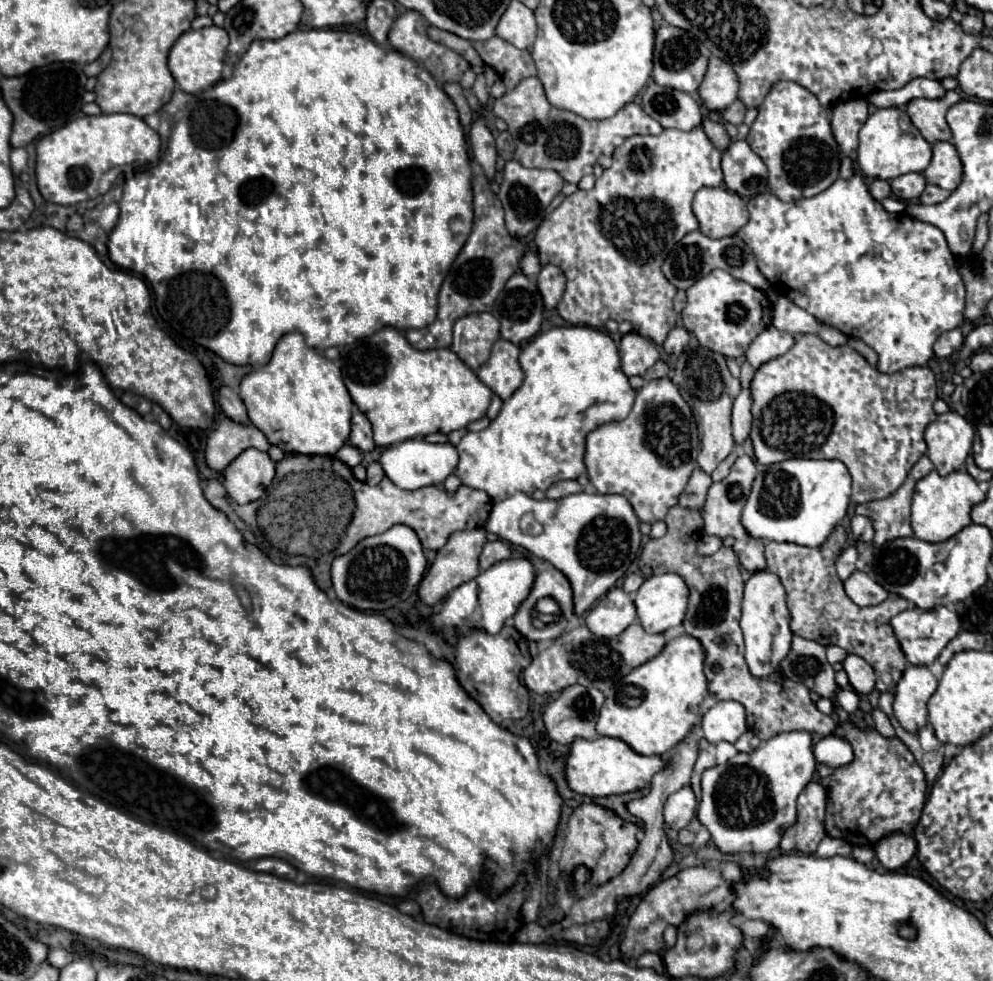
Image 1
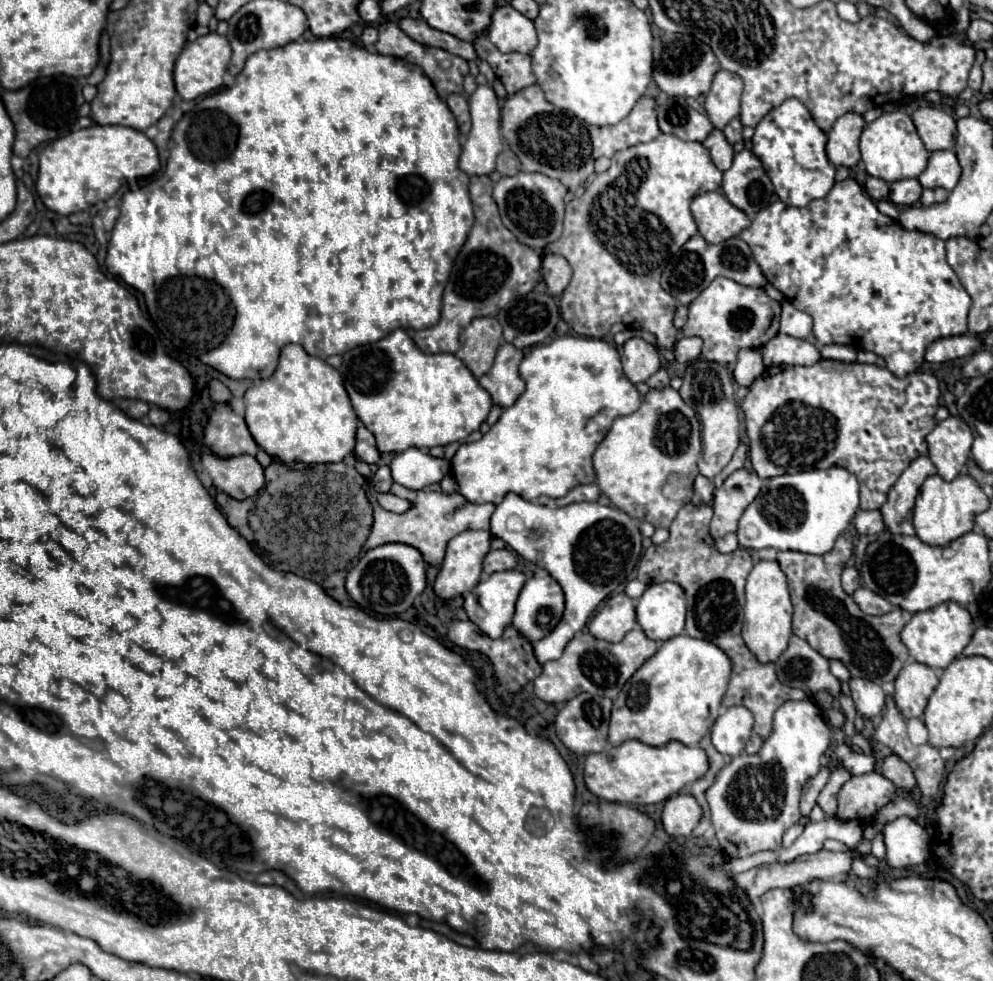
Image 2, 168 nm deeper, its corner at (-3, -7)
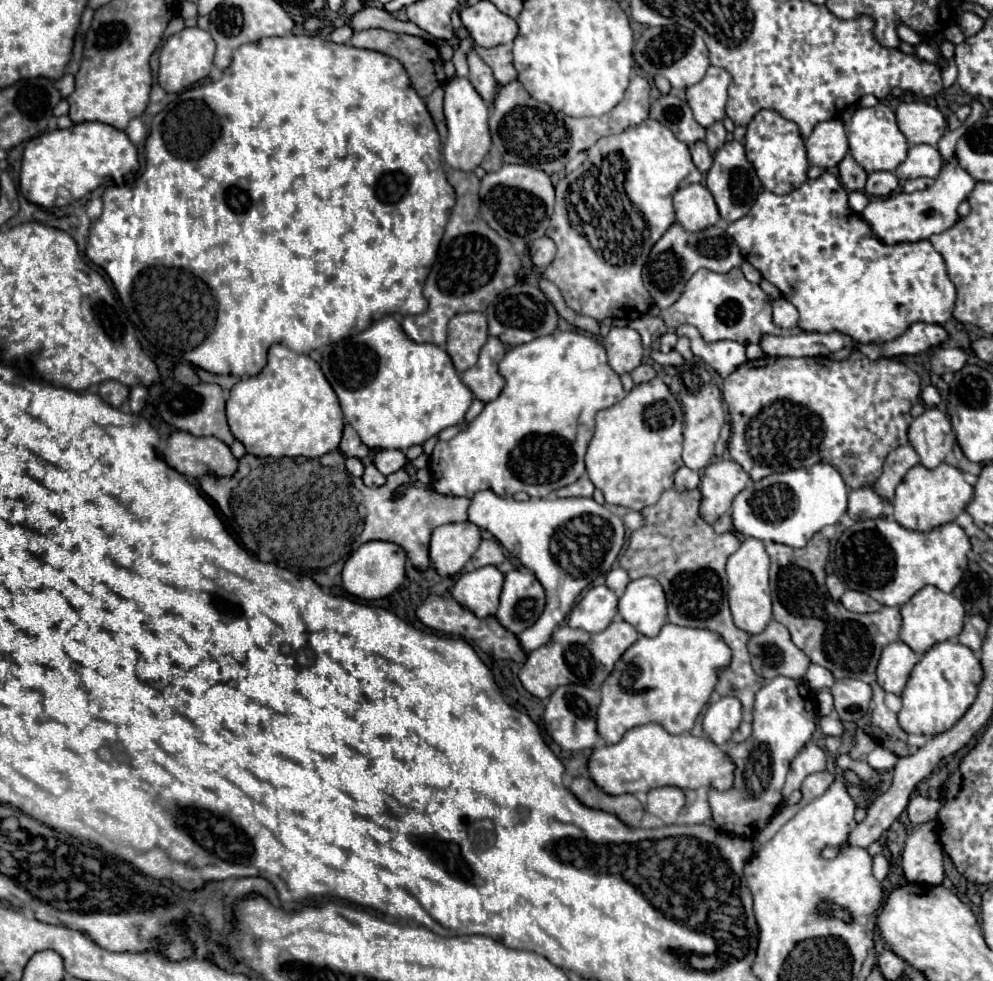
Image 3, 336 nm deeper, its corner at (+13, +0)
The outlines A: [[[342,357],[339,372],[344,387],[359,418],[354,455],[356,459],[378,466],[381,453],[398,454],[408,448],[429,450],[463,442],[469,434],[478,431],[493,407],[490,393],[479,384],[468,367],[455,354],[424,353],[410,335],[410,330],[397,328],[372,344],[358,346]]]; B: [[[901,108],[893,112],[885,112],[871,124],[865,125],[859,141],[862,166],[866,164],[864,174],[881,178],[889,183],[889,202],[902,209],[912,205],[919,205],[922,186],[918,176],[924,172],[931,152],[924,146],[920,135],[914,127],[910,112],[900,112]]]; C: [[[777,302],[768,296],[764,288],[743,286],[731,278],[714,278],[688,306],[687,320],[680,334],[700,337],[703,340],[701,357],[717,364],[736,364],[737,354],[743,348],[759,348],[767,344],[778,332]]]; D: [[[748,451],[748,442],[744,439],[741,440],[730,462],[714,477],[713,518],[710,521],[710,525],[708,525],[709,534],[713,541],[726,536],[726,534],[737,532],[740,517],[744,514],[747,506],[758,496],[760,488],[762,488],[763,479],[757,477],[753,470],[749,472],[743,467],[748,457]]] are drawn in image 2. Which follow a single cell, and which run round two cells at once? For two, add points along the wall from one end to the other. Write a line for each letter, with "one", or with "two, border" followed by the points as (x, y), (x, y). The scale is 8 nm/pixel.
A: two, border (359, 422), (373, 435), (376, 447), (381, 452)
B: two, border (916, 179), (914, 177), (903, 178), (889, 183)
C: one
D: two, border (743, 467), (734, 470), (715, 487)

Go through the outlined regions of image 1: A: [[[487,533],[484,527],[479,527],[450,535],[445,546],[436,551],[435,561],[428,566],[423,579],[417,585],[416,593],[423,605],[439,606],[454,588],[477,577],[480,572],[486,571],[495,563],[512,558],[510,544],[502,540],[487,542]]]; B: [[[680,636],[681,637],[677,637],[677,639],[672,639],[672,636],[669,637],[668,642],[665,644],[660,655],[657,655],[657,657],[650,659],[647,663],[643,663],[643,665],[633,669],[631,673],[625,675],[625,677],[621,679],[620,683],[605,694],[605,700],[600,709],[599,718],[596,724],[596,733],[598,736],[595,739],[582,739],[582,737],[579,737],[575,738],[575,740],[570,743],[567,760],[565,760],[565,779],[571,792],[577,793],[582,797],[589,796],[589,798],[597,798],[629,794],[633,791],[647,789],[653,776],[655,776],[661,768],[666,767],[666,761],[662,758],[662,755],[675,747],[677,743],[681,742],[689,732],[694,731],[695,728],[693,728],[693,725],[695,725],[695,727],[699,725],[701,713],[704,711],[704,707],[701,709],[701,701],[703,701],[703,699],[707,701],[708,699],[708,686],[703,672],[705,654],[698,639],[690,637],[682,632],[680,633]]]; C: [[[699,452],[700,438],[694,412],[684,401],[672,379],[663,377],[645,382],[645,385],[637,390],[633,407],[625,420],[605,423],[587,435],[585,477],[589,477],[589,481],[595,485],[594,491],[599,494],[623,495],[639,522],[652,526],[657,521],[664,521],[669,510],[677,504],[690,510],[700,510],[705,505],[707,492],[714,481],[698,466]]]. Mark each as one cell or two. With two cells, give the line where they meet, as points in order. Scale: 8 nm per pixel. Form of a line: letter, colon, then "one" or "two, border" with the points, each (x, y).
A: two, border (488, 542), (482, 547), (478, 555), (477, 563), (480, 571)
B: two, border (598, 736), (604, 735), (620, 738), (639, 754), (657, 754), (661, 756)
C: two, border (698, 466), (689, 475), (684, 489), (678, 497), (678, 503)

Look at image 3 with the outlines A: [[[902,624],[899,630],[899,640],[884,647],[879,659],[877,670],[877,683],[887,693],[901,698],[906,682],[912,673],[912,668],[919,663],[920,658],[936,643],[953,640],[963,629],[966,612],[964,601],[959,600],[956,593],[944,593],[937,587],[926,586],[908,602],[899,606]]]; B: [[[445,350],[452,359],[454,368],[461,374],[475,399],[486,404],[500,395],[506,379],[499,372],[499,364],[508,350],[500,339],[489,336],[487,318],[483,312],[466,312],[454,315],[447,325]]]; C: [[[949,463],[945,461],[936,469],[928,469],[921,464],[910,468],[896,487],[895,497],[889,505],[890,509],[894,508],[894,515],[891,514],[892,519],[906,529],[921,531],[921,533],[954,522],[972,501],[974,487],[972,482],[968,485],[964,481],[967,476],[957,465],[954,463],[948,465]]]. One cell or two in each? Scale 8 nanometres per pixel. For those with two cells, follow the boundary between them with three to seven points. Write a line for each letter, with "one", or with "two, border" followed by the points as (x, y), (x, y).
A: two, border (899, 640), (905, 642), (921, 657)
B: two, border (489, 336), (479, 349), (475, 363), (461, 374)
C: one

